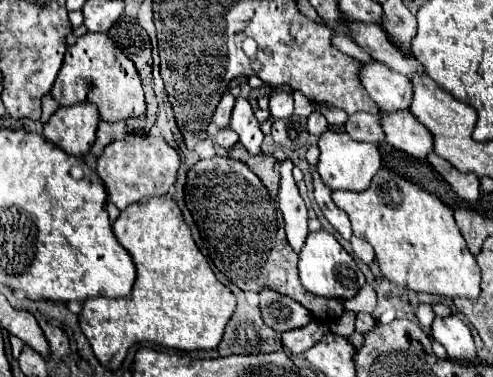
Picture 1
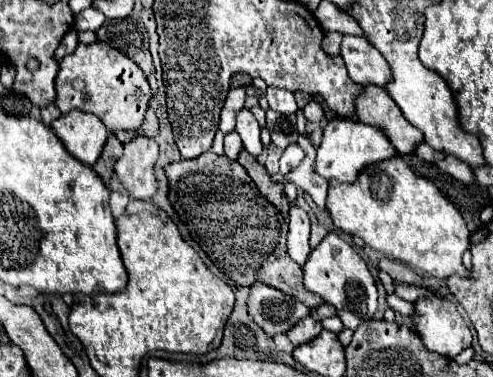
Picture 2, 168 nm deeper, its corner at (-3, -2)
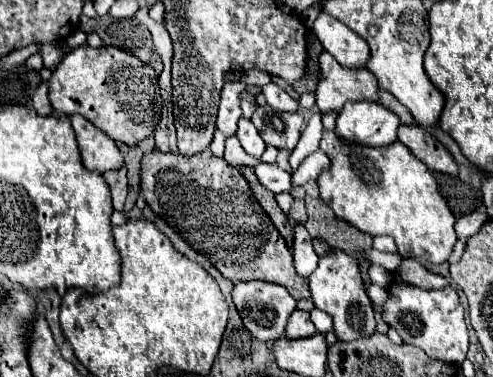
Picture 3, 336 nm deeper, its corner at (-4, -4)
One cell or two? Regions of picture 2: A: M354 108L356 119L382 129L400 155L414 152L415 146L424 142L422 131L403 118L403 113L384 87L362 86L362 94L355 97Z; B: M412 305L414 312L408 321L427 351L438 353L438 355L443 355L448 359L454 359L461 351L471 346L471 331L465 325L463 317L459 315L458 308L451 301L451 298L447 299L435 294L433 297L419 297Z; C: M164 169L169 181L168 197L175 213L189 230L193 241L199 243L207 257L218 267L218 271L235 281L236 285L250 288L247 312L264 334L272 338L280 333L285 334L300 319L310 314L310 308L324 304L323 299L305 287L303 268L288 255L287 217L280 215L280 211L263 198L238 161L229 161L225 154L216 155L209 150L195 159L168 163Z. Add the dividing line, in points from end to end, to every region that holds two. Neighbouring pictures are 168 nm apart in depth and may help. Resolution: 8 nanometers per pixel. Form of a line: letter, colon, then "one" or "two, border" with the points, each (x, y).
A: one
B: one
C: two, border (250, 287), (258, 280), (294, 296), (309, 308)

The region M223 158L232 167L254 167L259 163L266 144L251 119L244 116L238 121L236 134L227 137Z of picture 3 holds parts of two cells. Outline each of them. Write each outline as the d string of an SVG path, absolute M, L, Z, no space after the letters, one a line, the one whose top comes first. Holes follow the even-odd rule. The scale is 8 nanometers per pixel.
M244 116L238 121L236 137L240 140L243 149L247 151L252 157L260 159L260 156L265 151L266 144L260 137L260 133L256 130L254 123L251 119L245 118Z
M236 134L227 137L225 141L225 151L223 158L232 167L241 168L243 166L254 167L259 163L259 159L252 157L245 149L243 149L240 140L236 137Z

